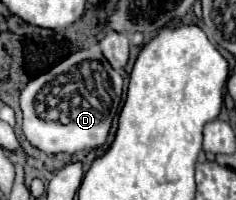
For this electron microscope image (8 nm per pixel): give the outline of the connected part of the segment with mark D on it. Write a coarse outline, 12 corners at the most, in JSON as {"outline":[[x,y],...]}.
{"outline":[[99,47],[21,91],[23,133],[45,153],[107,143],[123,77]]}

